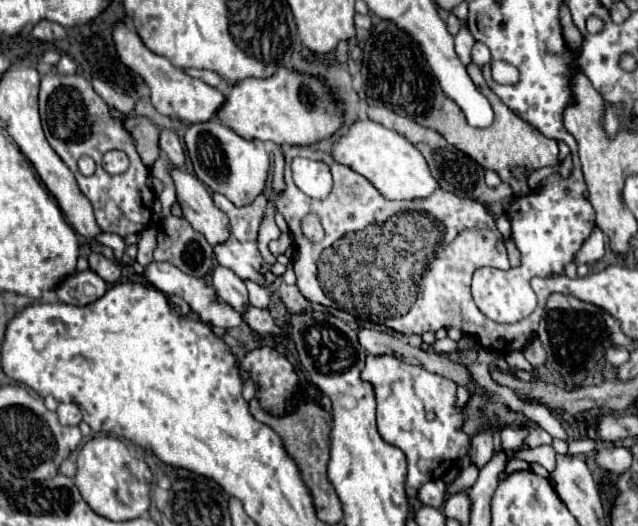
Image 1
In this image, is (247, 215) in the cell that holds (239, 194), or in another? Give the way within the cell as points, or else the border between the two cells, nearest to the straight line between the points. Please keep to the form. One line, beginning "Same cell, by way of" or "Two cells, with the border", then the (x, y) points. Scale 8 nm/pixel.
Two cells, with the border (212, 193), (223, 194), (230, 202), (242, 207), (252, 203), (261, 193), (266, 192)

